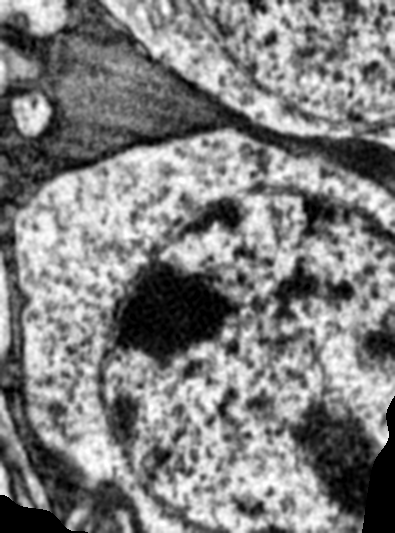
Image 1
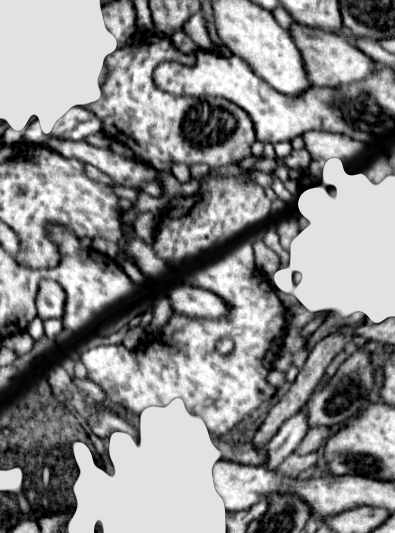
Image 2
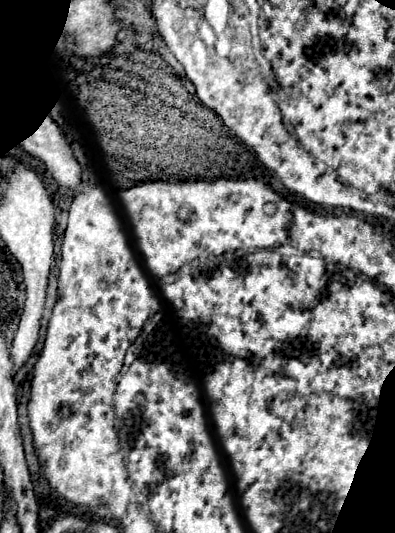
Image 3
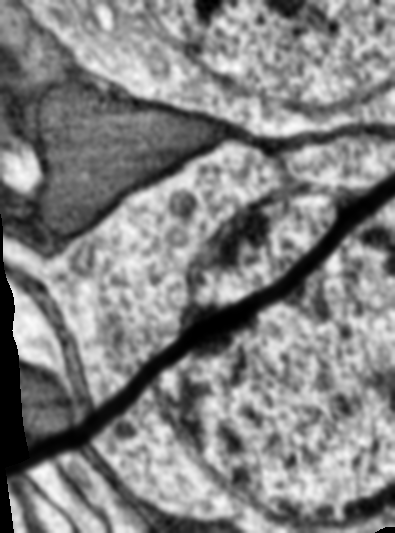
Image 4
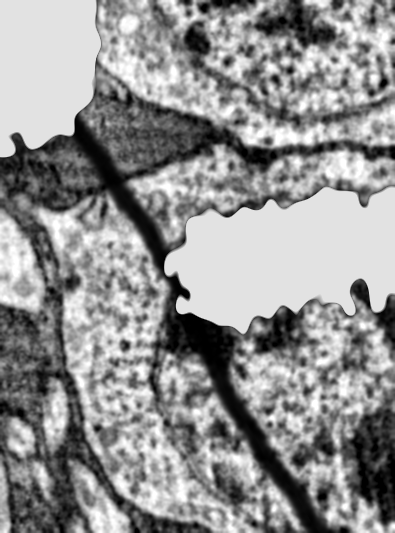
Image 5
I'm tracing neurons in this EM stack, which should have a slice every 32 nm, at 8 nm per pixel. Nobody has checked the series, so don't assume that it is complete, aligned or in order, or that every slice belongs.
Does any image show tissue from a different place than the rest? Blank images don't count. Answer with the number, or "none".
2

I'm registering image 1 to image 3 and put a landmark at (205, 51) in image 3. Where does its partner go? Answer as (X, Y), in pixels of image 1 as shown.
(147, 12)

